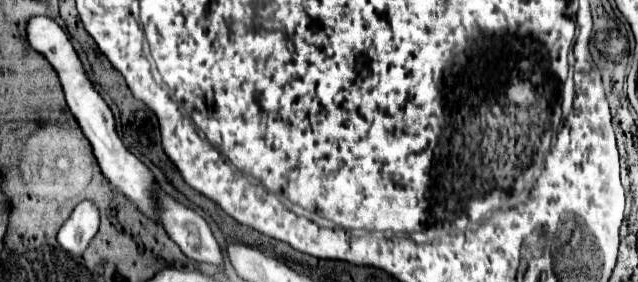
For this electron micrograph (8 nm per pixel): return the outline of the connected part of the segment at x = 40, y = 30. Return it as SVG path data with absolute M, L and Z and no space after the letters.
M33 16L29 22L27 22L27 40L31 44L33 50L37 50L39 54L43 54L49 64L55 68L55 72L59 74L59 80L61 80L61 86L63 86L63 92L65 92L65 100L67 100L67 106L69 110L73 112L73 116L77 118L83 134L87 136L87 140L91 142L93 146L93 152L95 152L95 158L101 166L101 172L103 176L121 192L125 194L131 202L135 202L135 206L149 218L157 220L157 214L155 214L155 200L153 200L153 192L151 192L151 186L153 186L153 174L151 170L135 156L131 154L125 144L121 142L117 130L115 130L115 120L113 120L113 114L107 106L107 102L101 98L101 94L95 90L93 82L87 78L87 72L69 40L69 34L51 18L47 16Z

